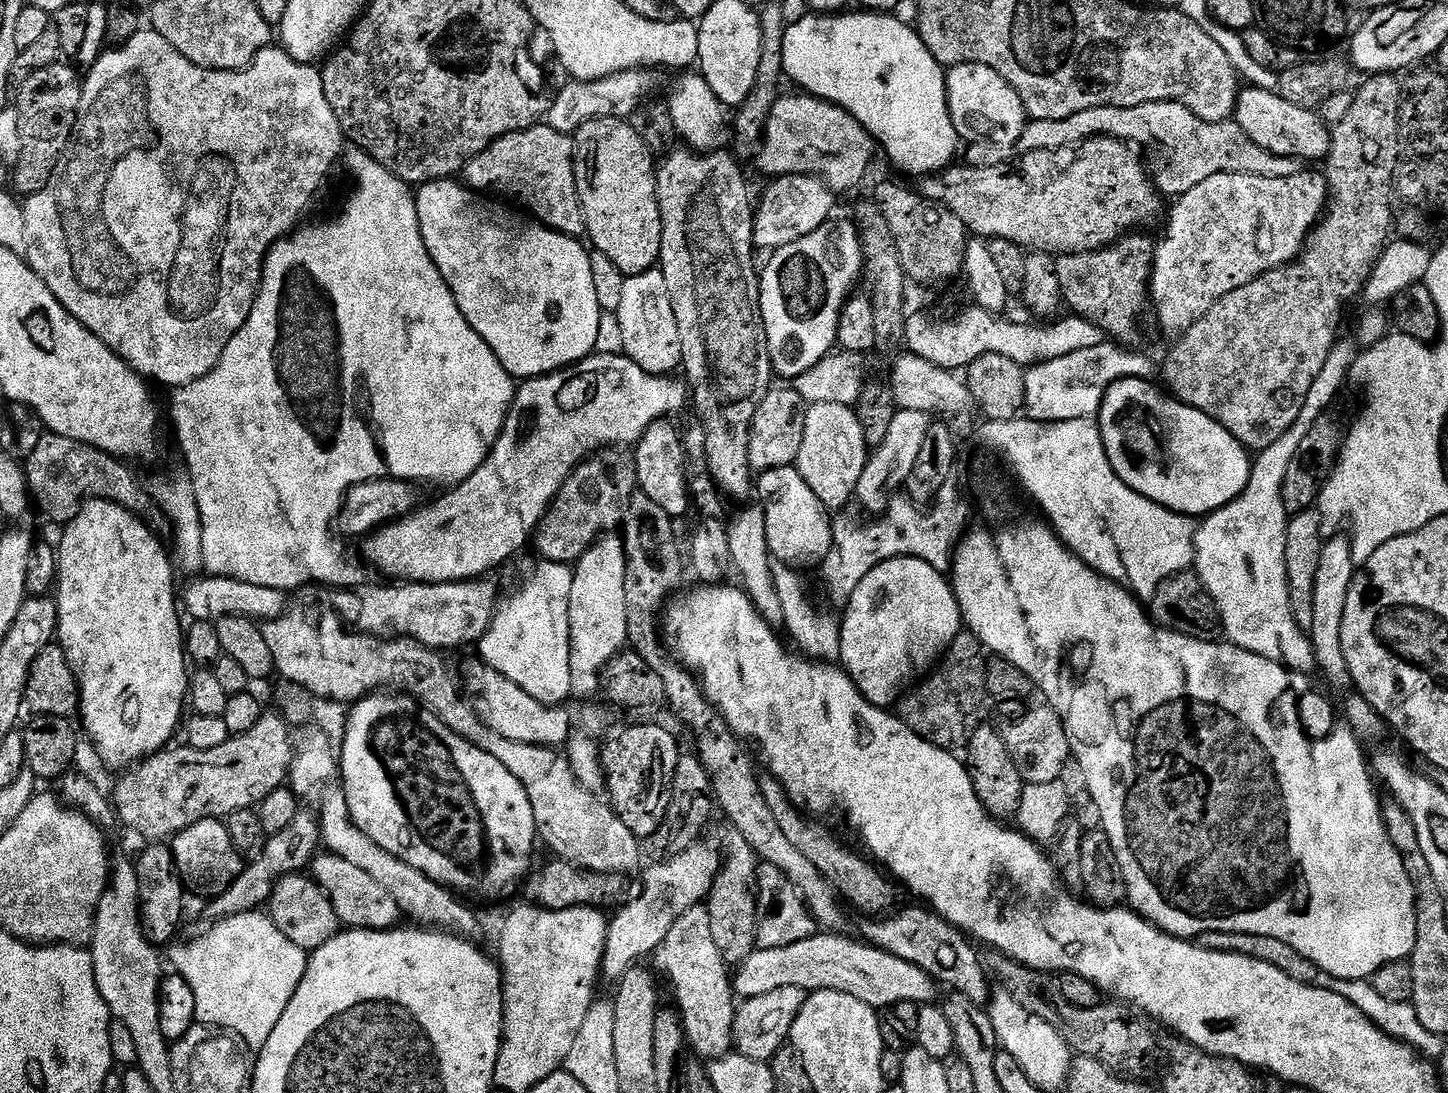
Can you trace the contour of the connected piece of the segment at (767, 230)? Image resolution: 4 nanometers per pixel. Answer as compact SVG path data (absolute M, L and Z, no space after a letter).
M819 175L777 176L769 184L772 185L765 190L764 197L758 200L754 208L752 242L757 249L775 250L790 246L790 242L829 223L828 215L831 214L838 196Z

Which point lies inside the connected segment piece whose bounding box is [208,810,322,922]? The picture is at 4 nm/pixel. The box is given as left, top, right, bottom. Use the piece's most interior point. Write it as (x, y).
(290, 852)

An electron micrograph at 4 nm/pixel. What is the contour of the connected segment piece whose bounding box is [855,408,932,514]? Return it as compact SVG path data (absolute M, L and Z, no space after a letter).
M899 409L894 418L891 419L890 427L886 432L886 437L883 438L883 441L878 444L869 455L868 462L863 468L862 477L860 477L858 486L856 487L855 497L857 498L857 501L859 502L860 500L861 504L866 509L876 512L872 514L882 514L885 509L888 508L888 504L894 493L897 493L901 489L899 487L906 480L909 481L912 478L916 460L918 460L918 455L920 455L926 432L928 432L931 423L931 415L926 410Z

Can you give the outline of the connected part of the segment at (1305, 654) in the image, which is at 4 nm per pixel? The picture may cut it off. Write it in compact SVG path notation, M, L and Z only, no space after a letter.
M1345 338L1337 339L1336 344L1331 348L1330 357L1326 358L1326 366L1322 366L1318 378L1314 378L1314 386L1310 386L1310 394L1306 394L1306 402L1302 402L1302 410L1298 410L1298 418L1294 418L1294 426L1290 426L1290 430L1286 430L1286 434L1282 434L1278 442L1266 446L1266 450L1262 450L1253 459L1250 482L1246 490L1237 500L1231 500L1218 511L1208 513L1199 521L1195 529L1194 571L1218 606L1222 632L1228 635L1225 637L1238 648L1265 656L1272 662L1286 664L1284 666L1287 669L1301 674L1315 673L1317 664L1309 633L1301 628L1296 615L1292 613L1292 599L1286 574L1286 530L1290 513L1284 505L1280 487L1286 478L1286 466L1290 466L1290 462L1298 454L1298 446L1302 446L1302 438L1306 438L1306 434L1310 434L1313 426L1325 417L1327 412L1324 411L1335 402L1344 380L1346 384L1349 379L1353 362L1358 355L1358 347L1356 348L1354 341Z

